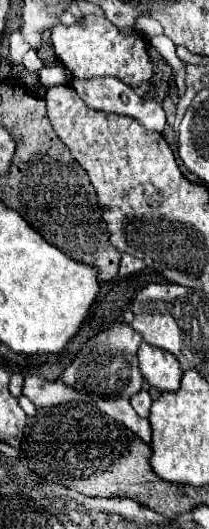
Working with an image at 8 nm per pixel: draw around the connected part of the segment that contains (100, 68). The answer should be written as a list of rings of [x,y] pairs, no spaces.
[[[87,16],[73,26],[57,24],[51,30],[51,42],[59,60],[73,72],[75,78],[93,78],[93,76],[115,76],[129,86],[139,86],[141,82],[153,76],[153,62],[147,56],[147,44],[137,34],[121,34],[105,16]]]

